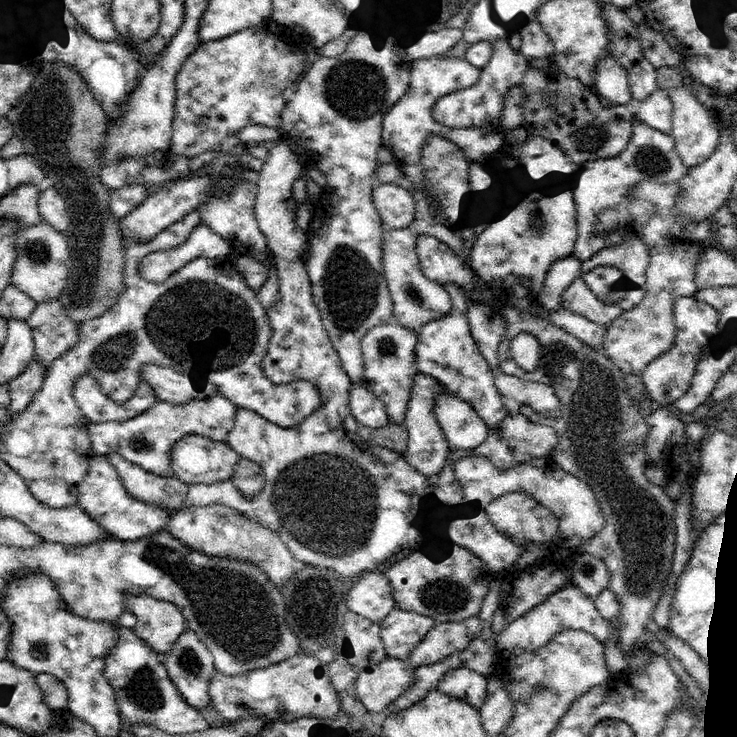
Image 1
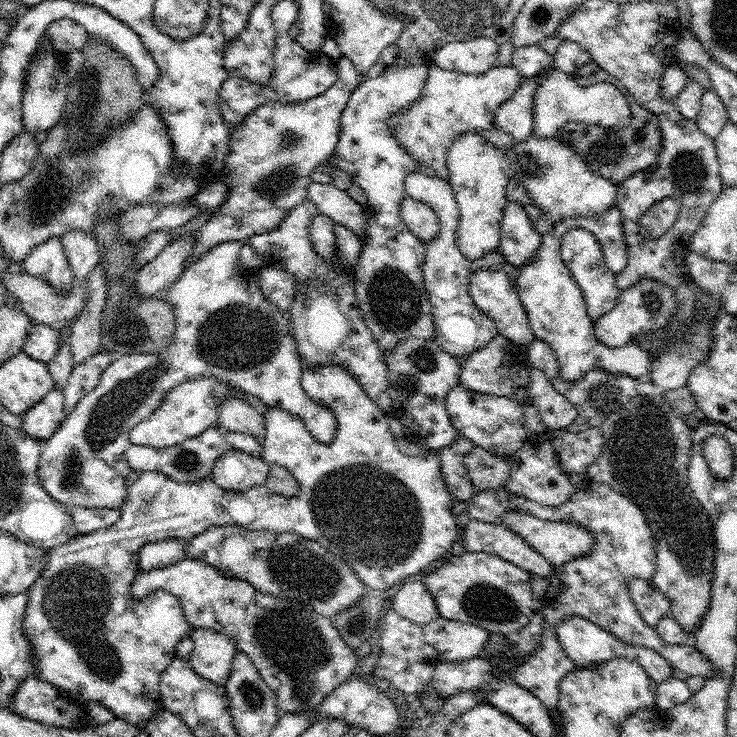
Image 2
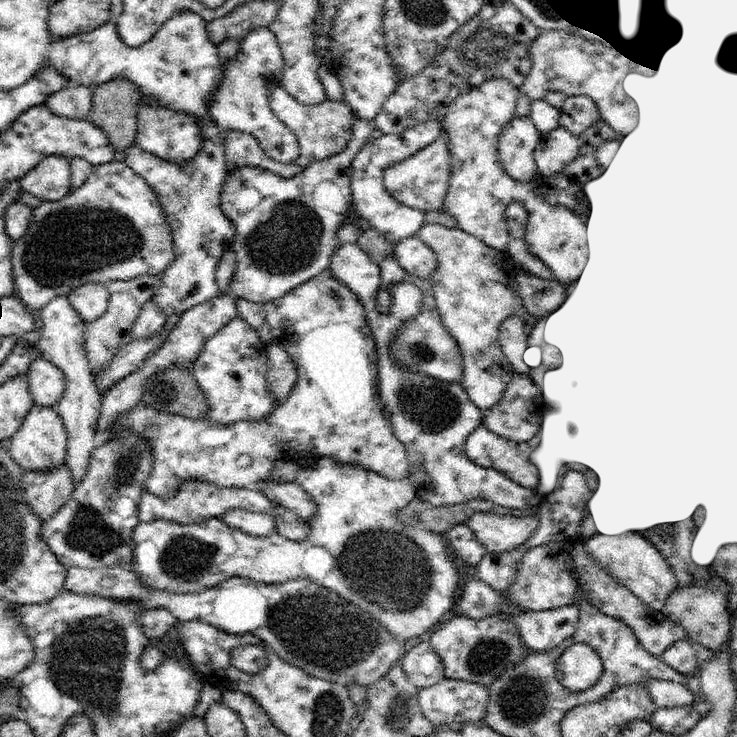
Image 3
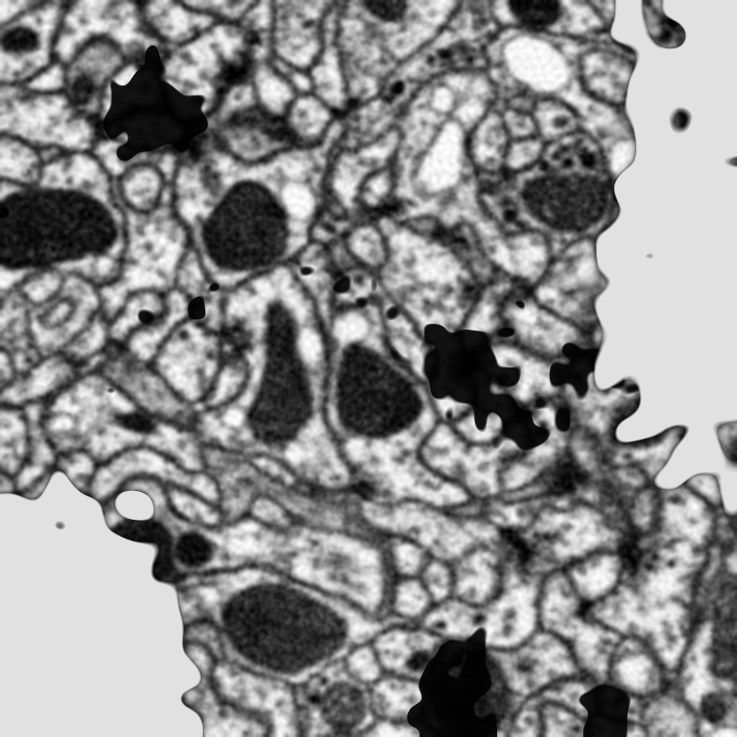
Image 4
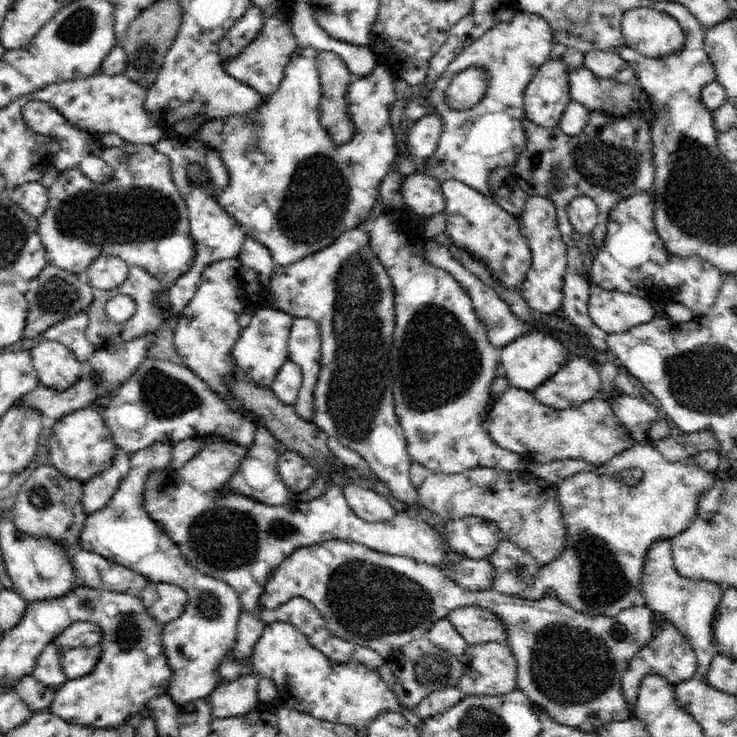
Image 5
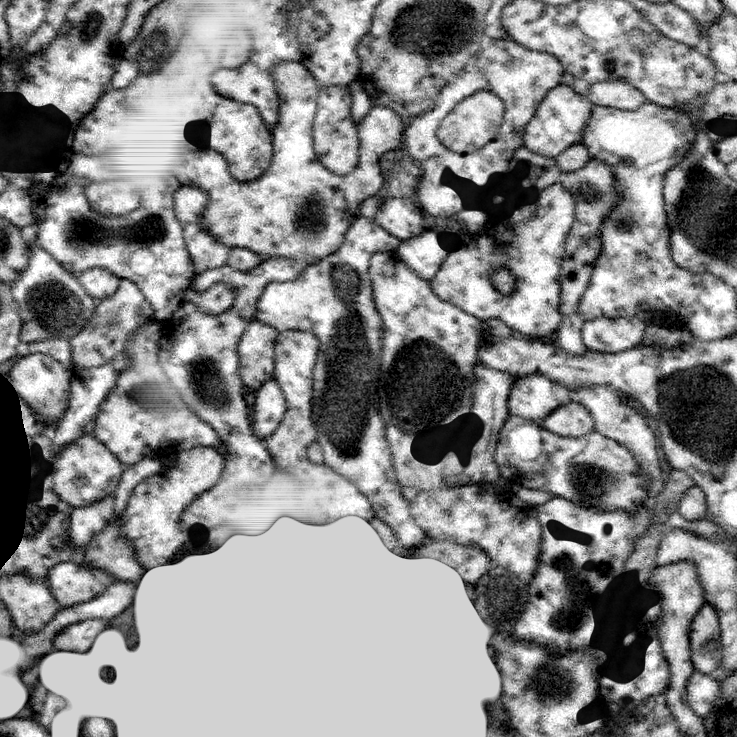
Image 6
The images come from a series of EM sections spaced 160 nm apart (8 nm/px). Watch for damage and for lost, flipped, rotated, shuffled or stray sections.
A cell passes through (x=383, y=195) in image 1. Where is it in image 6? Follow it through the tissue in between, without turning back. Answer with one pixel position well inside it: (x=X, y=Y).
(x=403, y=218)

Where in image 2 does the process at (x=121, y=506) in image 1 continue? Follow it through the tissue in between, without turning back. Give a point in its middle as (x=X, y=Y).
(x=168, y=552)

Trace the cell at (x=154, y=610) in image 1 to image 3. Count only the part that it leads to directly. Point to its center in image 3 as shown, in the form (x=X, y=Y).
(x=224, y=724)

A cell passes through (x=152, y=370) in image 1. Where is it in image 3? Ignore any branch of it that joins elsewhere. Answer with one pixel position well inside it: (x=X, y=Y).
(x=291, y=496)

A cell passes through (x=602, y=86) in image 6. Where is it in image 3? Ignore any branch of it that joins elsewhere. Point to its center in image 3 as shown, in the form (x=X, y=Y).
(x=578, y=113)

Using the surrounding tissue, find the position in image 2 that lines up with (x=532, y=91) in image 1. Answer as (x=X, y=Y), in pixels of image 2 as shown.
(x=570, y=99)

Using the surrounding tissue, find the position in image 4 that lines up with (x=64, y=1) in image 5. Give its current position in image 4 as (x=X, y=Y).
(x=13, y=12)

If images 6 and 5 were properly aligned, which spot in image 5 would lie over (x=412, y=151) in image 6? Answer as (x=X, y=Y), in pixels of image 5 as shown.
(x=417, y=121)

